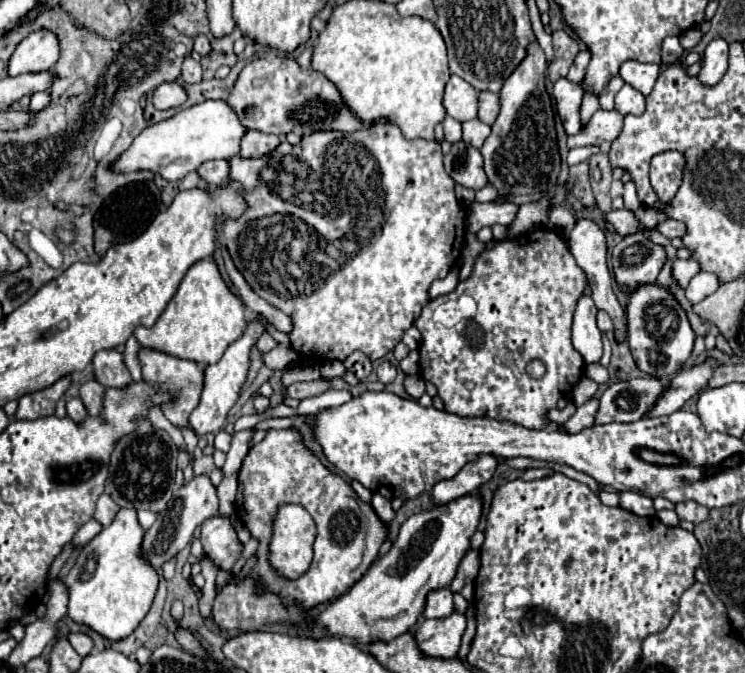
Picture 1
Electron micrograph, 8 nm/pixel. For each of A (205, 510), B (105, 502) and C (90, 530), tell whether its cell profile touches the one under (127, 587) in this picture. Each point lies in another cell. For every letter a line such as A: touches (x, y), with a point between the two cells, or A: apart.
A: touches (141, 555)
B: touches (113, 519)
C: touches (93, 537)

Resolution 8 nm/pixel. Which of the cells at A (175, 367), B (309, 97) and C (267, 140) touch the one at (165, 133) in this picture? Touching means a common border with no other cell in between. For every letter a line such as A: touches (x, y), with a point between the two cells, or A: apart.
A: apart
B: touches (237, 114)
C: touches (240, 141)

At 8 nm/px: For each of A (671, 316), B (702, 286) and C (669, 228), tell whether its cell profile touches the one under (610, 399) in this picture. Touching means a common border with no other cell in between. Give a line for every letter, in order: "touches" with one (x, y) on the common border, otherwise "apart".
A: touches (656, 377)
B: apart
C: apart

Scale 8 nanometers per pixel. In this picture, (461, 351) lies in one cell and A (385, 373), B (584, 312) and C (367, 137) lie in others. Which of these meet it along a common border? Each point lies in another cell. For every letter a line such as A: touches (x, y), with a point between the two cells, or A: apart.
A: apart
B: touches (570, 333)
C: touches (421, 311)

